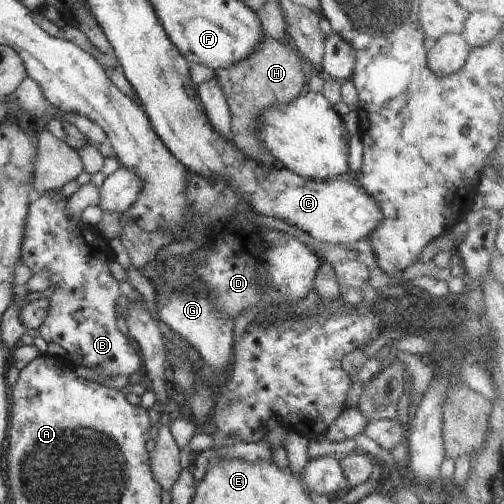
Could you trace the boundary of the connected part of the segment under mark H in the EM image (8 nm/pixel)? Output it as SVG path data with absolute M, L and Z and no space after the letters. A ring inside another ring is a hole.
M264 32L261 45L255 46L249 57L243 58L225 69L216 69L215 77L224 91L231 112L232 142L248 157L264 168L284 169L267 152L257 137L259 114L276 103L287 103L299 96L307 82L302 71L303 60L296 48L285 45Z

